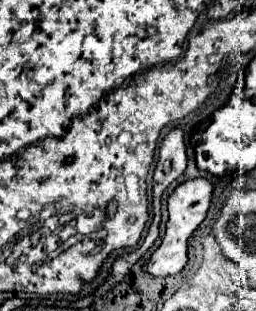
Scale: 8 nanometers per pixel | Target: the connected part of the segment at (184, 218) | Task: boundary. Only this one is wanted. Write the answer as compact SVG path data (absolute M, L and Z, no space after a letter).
M204 177L184 181L182 185L178 185L174 189L174 193L168 199L170 219L168 219L168 225L166 225L166 235L164 235L160 247L150 255L150 261L146 265L146 271L150 275L156 275L156 277L176 275L186 267L186 263L188 263L188 239L198 229L198 225L204 221L208 207L210 207L212 191L214 191L214 185Z

